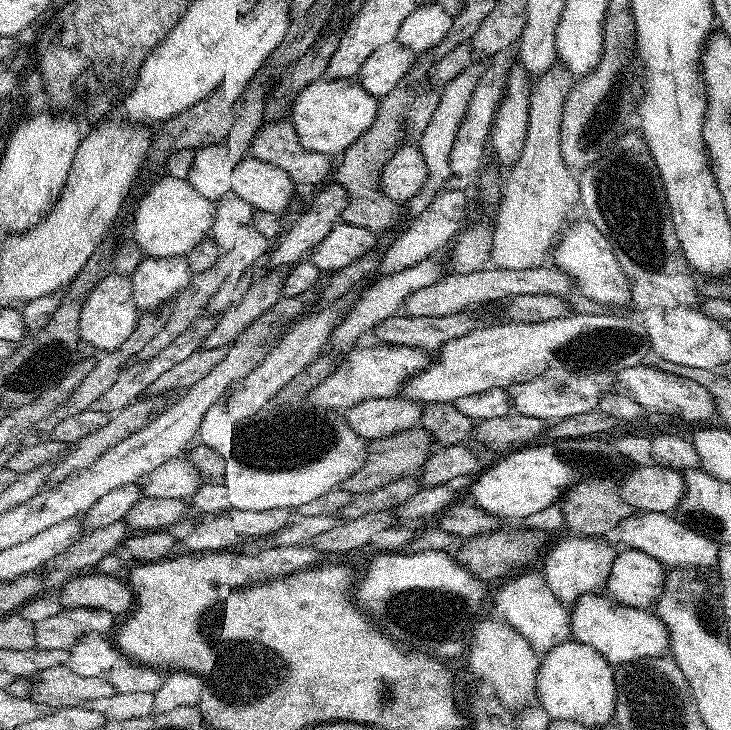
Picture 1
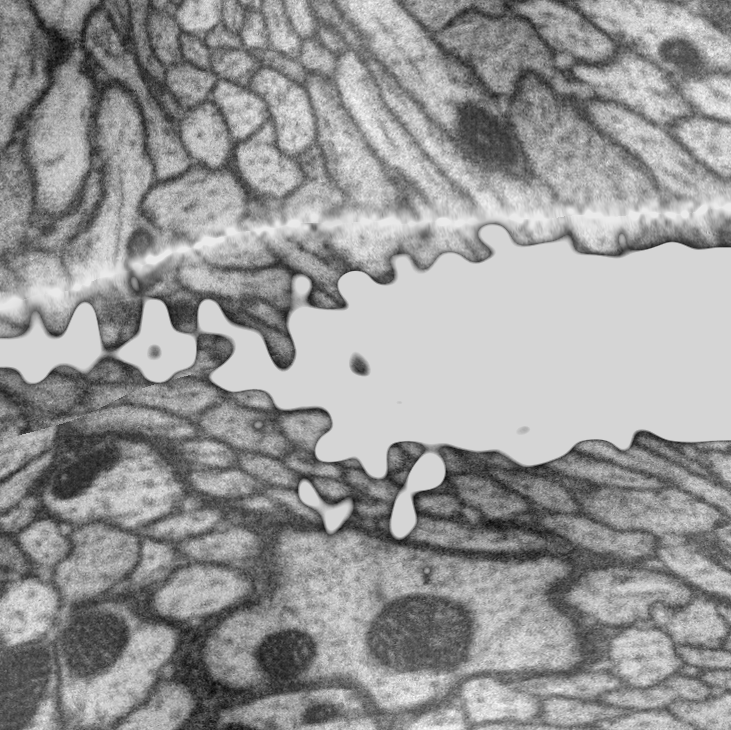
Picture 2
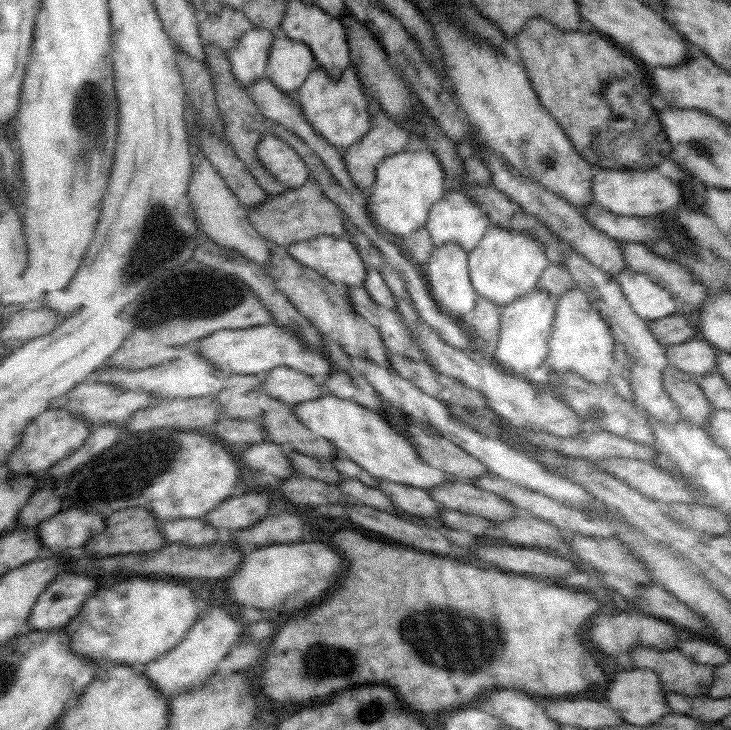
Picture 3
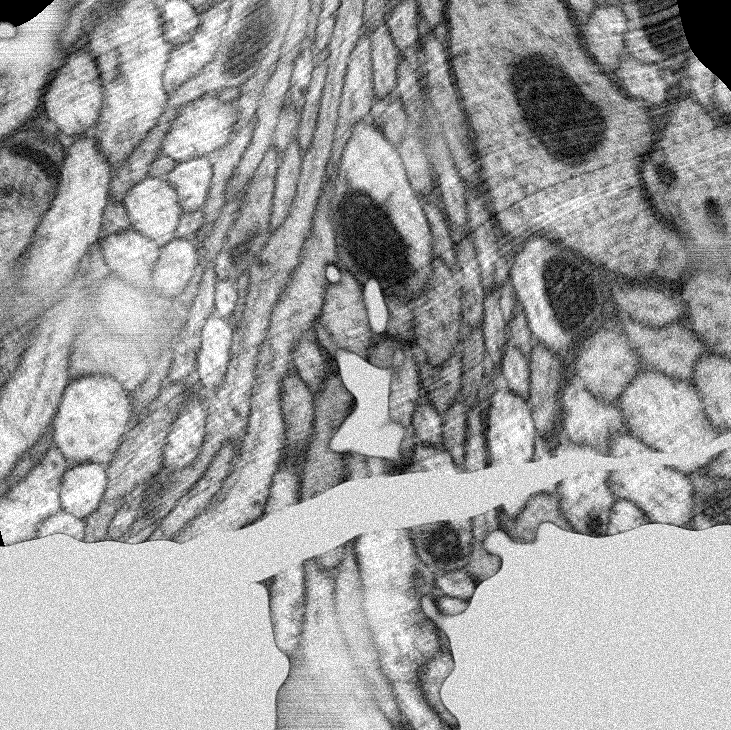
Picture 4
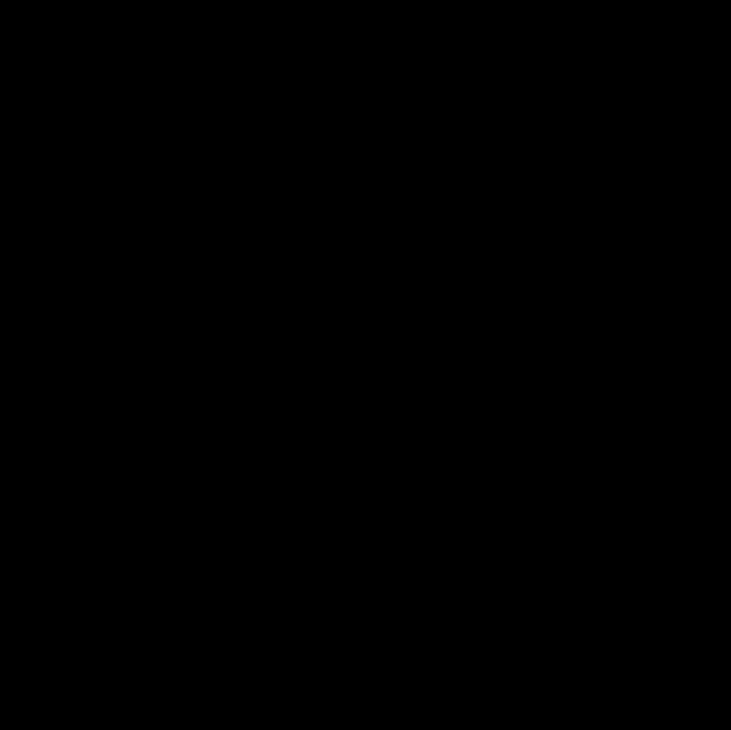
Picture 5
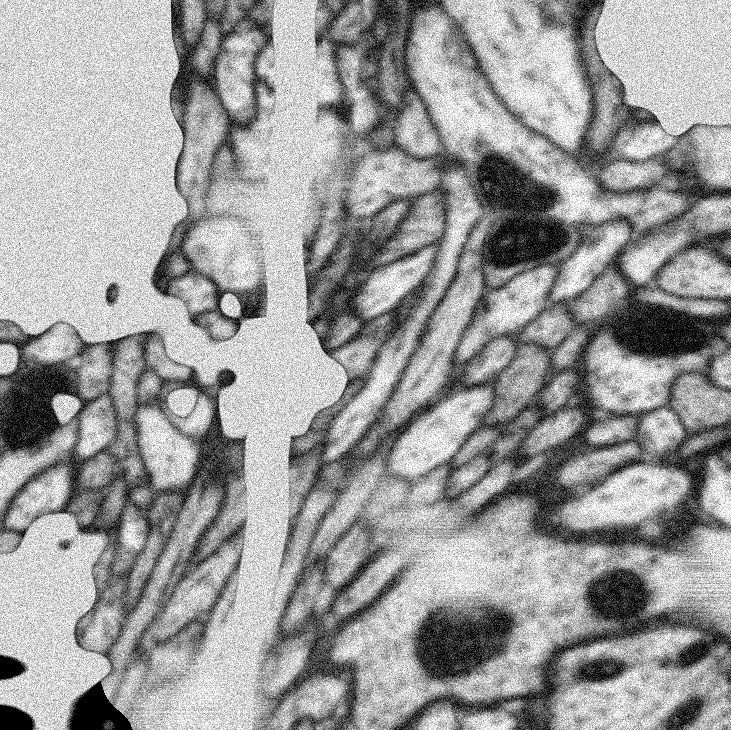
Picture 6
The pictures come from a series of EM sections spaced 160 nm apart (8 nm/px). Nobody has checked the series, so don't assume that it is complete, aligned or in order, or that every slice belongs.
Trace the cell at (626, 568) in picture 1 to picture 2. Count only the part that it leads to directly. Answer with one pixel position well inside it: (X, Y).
(26, 612)

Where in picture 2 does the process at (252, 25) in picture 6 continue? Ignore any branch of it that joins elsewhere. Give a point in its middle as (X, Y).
(289, 106)

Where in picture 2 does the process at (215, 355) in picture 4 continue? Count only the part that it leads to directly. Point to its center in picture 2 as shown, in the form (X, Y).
(282, 287)

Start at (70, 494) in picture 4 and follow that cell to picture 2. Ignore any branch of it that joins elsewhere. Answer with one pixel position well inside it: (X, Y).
(245, 112)

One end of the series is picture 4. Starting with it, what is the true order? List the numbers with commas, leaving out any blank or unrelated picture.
4, 1, 3, 6, 2

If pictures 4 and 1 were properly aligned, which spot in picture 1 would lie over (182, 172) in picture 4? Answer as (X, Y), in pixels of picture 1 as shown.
(133, 262)

